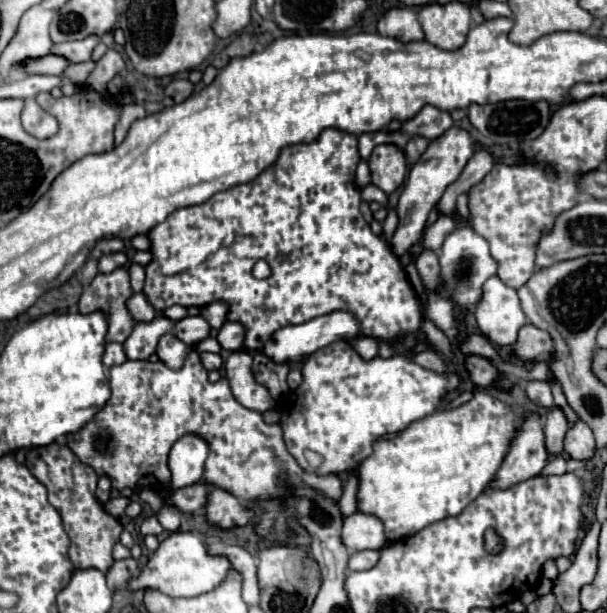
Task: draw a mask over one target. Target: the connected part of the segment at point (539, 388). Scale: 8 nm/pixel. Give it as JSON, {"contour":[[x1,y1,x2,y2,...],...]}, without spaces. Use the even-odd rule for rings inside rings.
{"contour":[[530,381,526,385,526,395,528,399,538,405,538,407,544,407,544,409,550,409,554,407,554,399,552,399,552,391,550,391,550,385,546,381]]}

